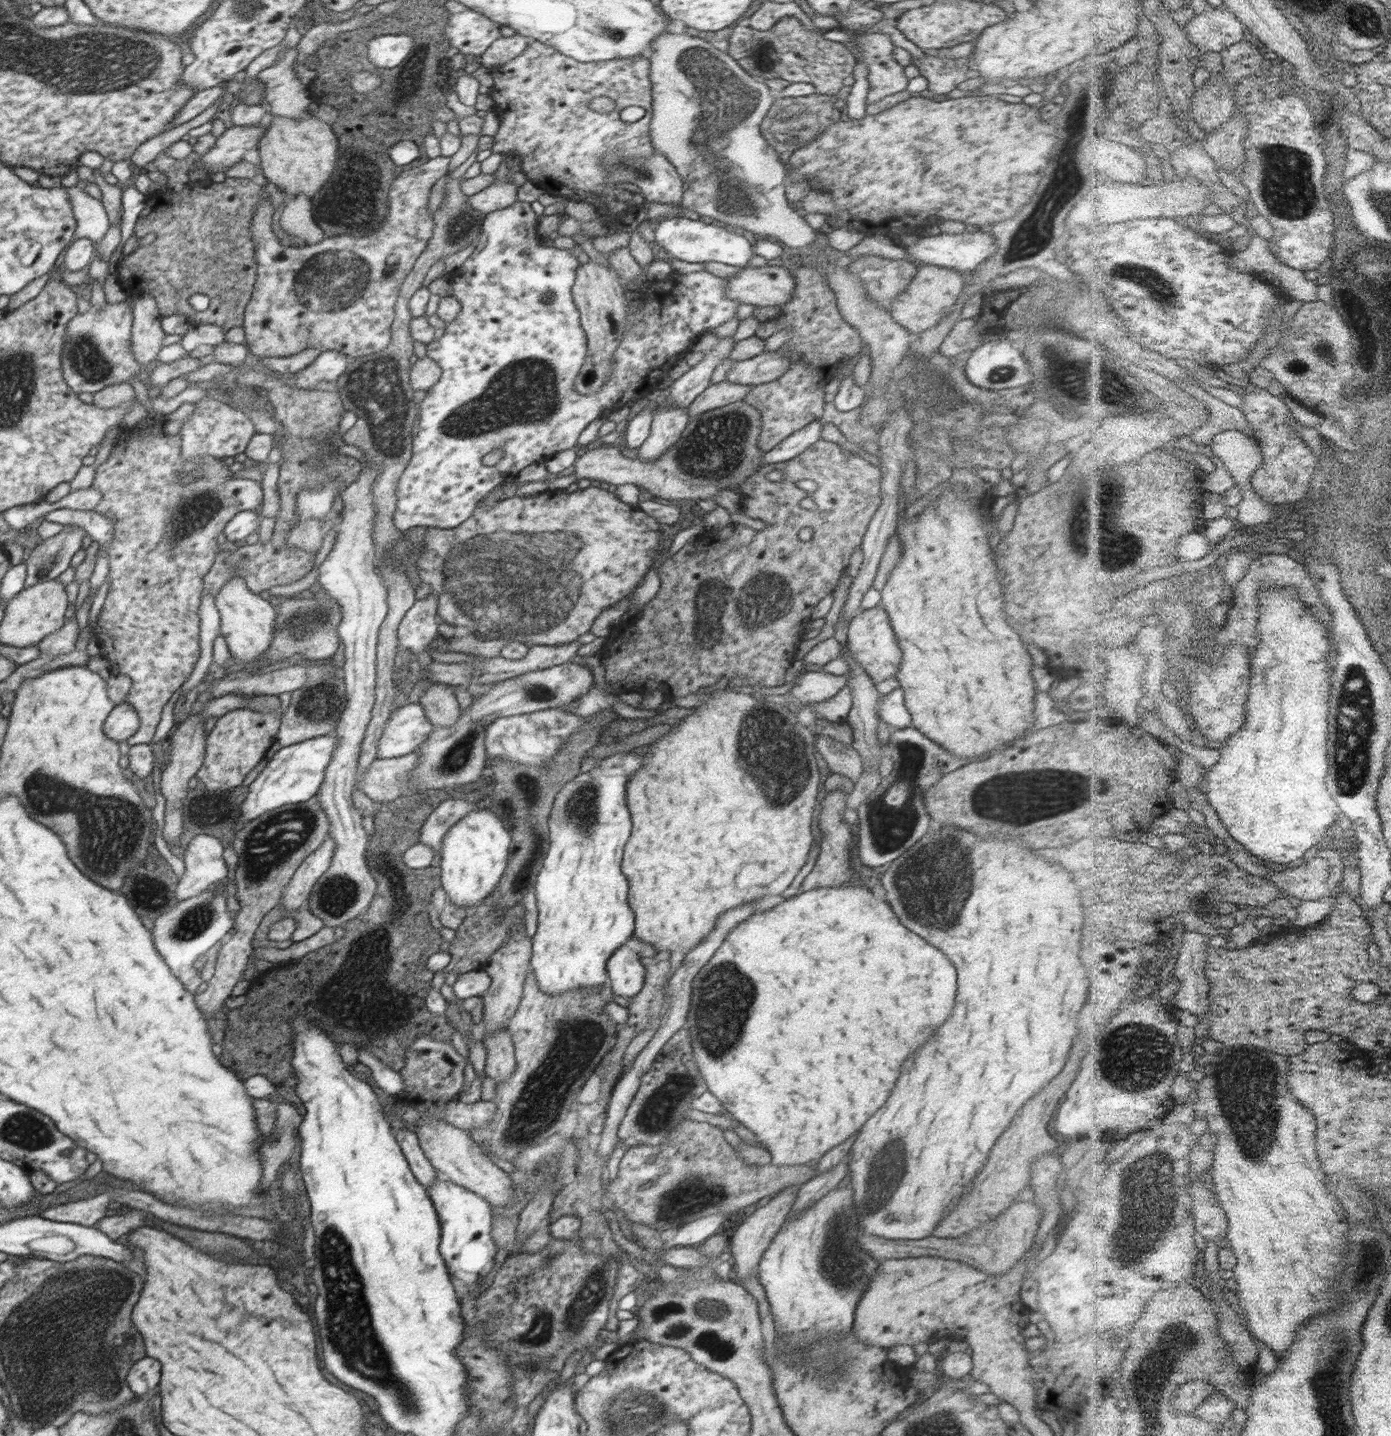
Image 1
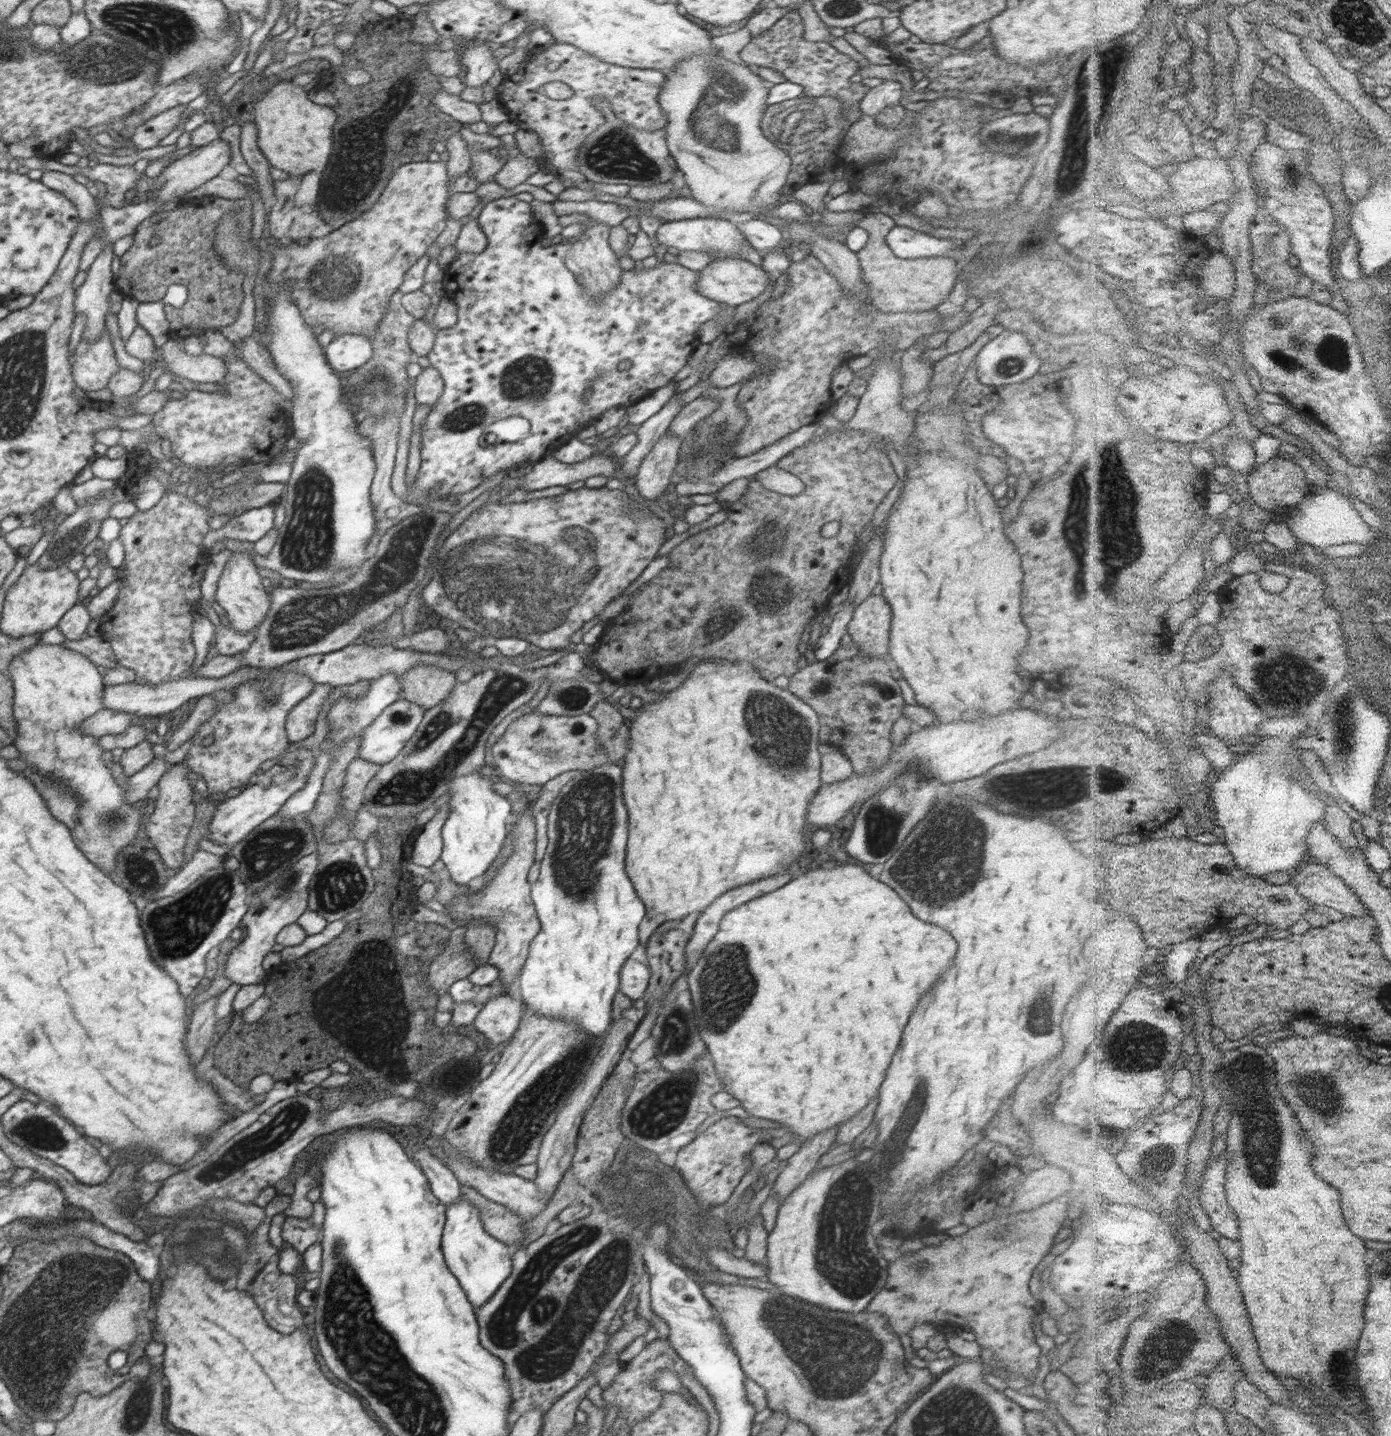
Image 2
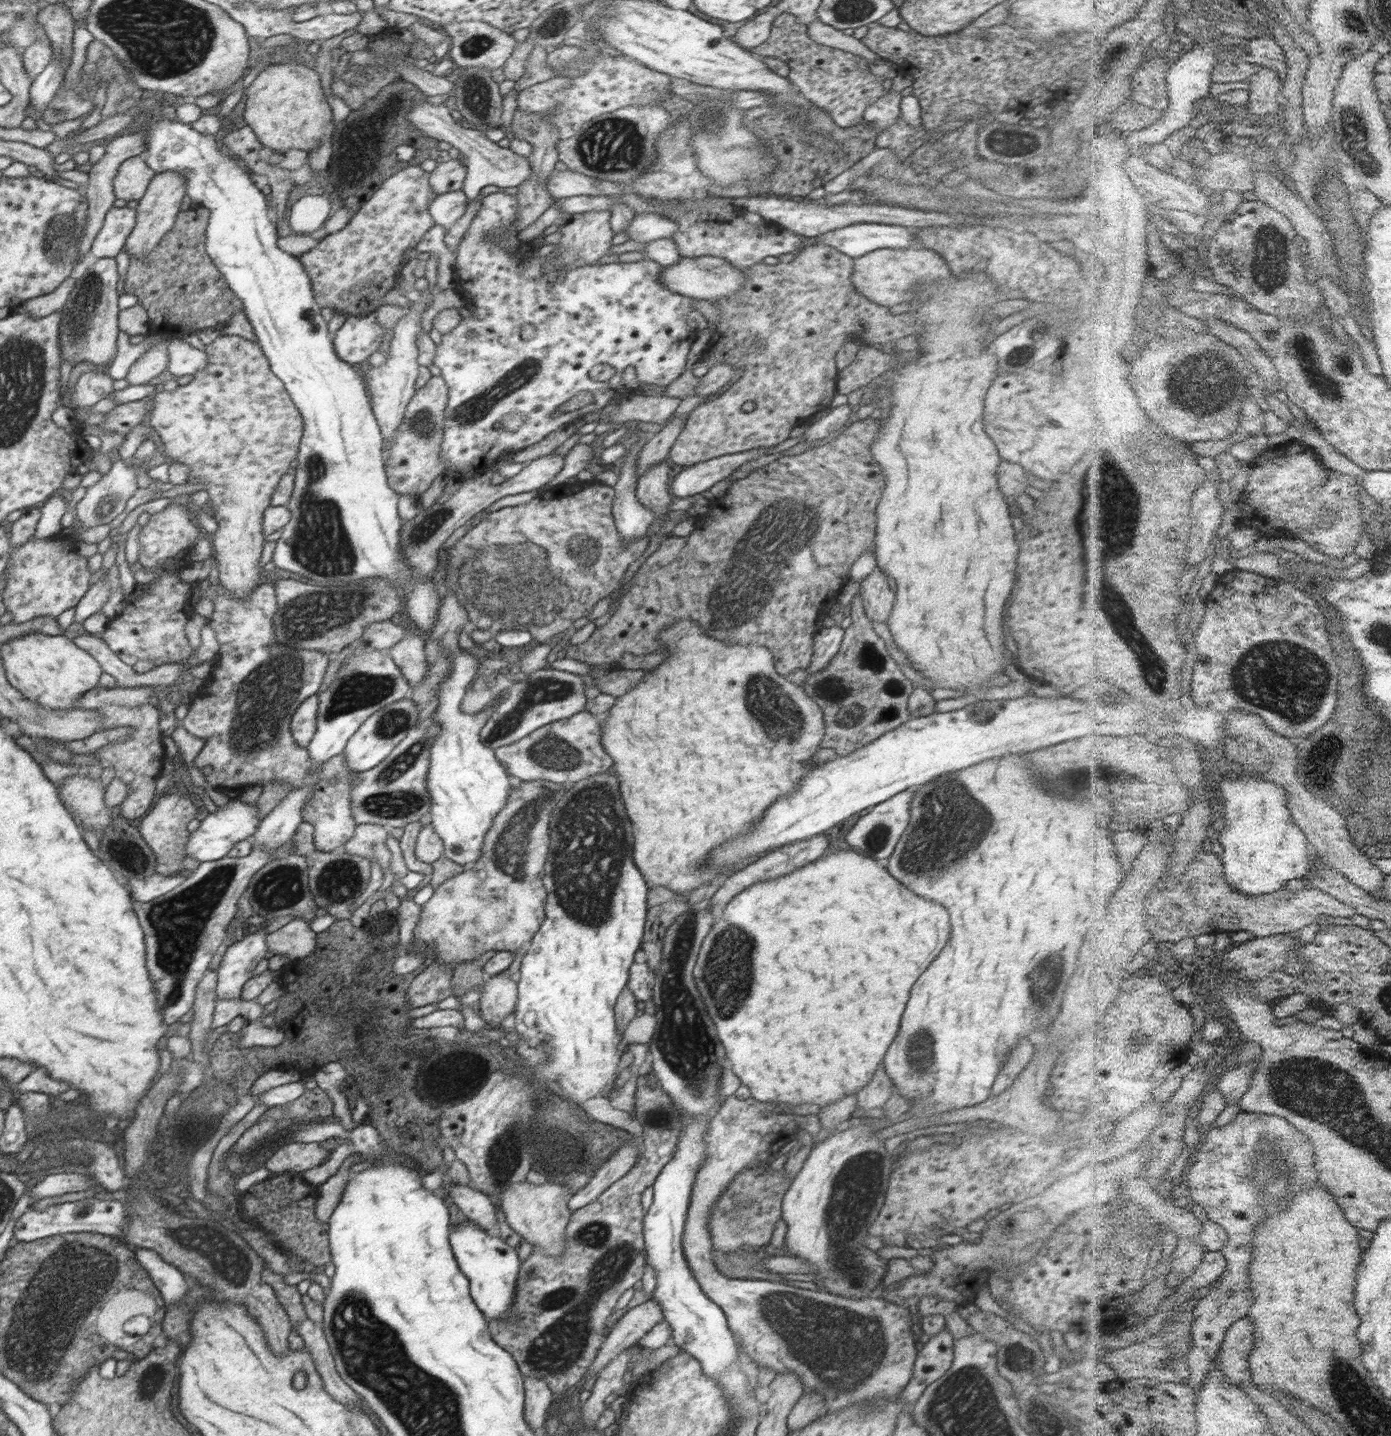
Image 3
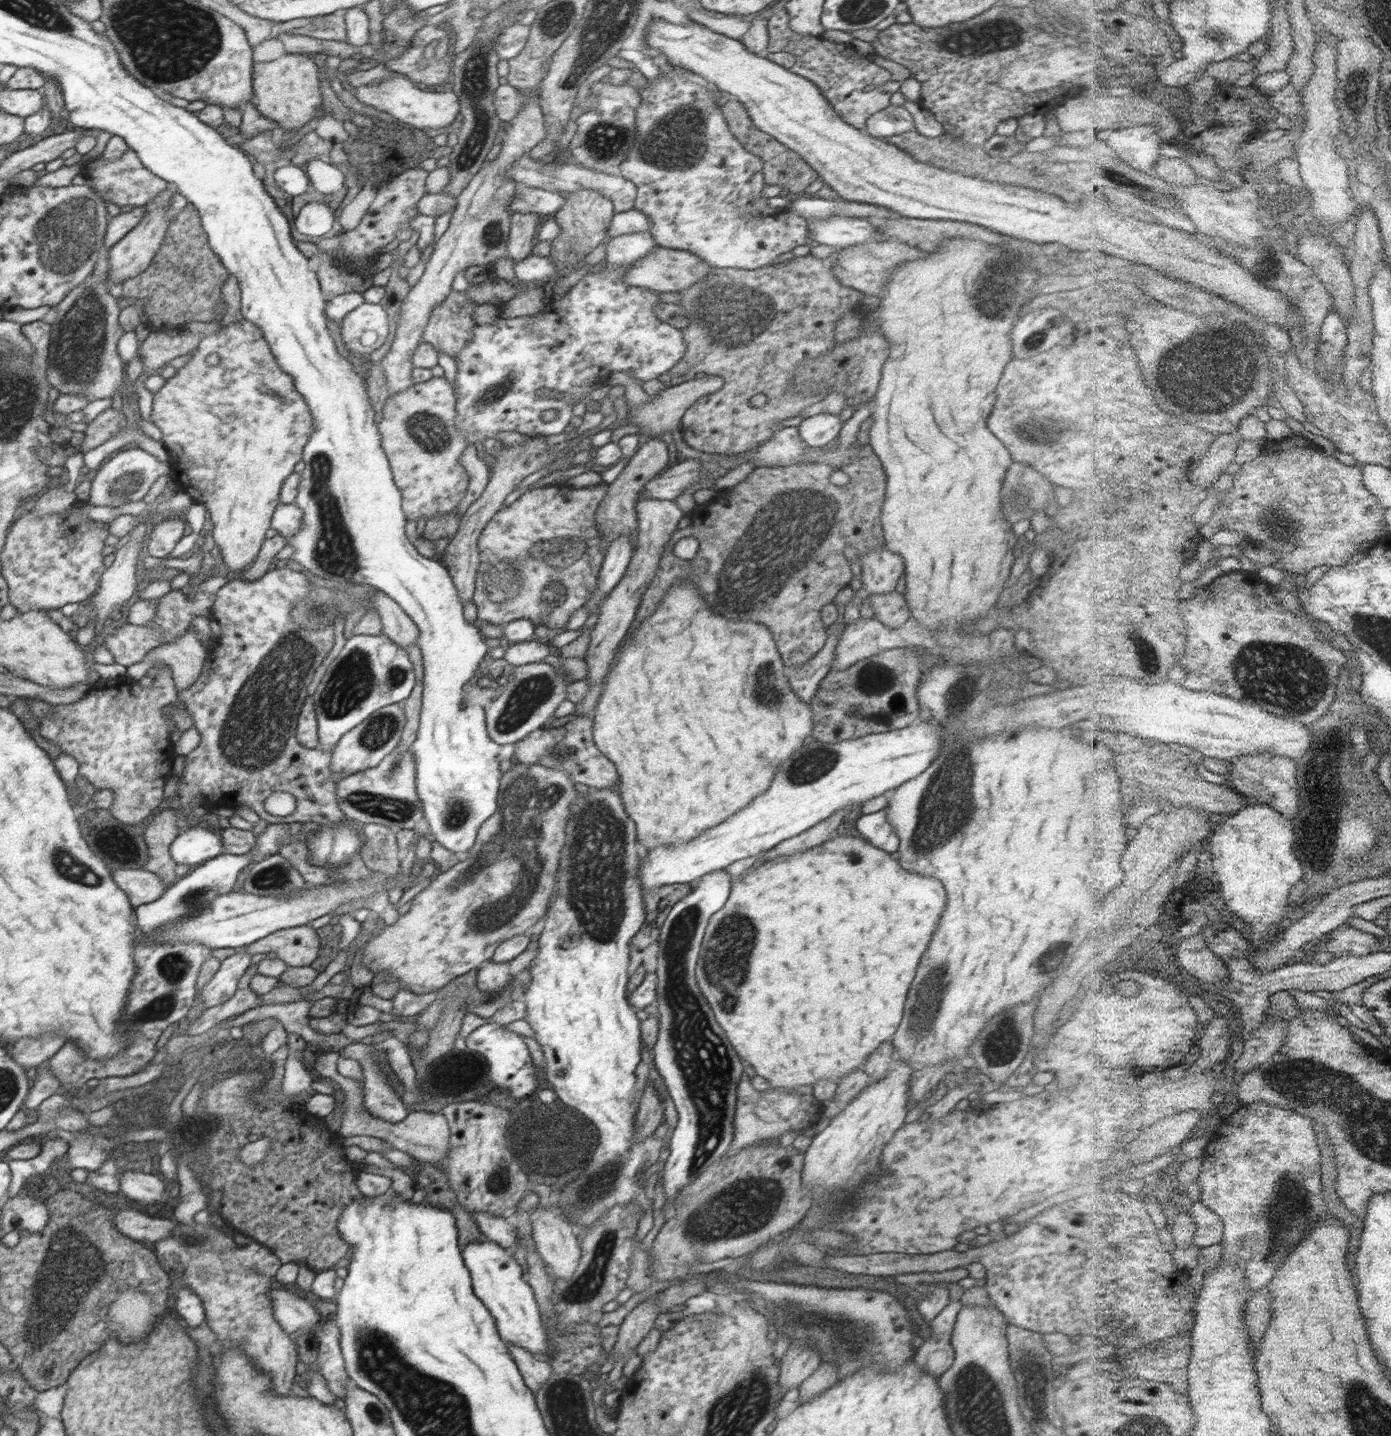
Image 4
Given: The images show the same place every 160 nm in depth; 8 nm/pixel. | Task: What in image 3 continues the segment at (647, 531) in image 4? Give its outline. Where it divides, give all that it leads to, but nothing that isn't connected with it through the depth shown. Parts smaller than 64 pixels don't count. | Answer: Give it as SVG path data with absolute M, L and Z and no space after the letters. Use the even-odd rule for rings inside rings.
M668 458L646 469L637 480L636 496L642 506L655 512L655 520L666 514L666 508L672 504L670 491L670 467Z

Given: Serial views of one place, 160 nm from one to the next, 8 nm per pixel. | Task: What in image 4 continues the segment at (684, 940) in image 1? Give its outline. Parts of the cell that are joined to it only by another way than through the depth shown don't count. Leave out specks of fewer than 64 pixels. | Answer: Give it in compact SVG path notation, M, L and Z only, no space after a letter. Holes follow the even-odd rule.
M689 577L678 580L675 585L672 585L666 591L658 609L652 613L652 617L644 620L644 623L634 631L634 635L630 635L628 640L624 641L620 652L617 652L615 658L618 659L618 664L606 677L603 691L593 711L593 741L600 752L607 756L617 768L624 810L636 822L637 838L646 850L652 850L658 844L670 846L694 840L705 830L720 824L735 812L742 810L770 786L783 761L788 760L793 752L807 742L813 731L812 707L802 702L788 683L787 669L768 626L752 621L732 621L726 617L716 616L714 612L710 612L710 606L705 599L706 596L699 593Z

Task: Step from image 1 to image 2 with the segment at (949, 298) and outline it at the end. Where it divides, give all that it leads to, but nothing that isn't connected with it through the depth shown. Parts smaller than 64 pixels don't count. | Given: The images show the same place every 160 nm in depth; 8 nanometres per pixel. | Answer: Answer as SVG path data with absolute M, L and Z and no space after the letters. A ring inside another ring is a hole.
M884 212L868 213L855 223L868 232L866 248L857 253L861 273L868 288L868 298L878 310L886 313L904 313L932 310L947 298L960 275L961 266L950 257L908 260L894 257L885 238L895 226L892 217Z

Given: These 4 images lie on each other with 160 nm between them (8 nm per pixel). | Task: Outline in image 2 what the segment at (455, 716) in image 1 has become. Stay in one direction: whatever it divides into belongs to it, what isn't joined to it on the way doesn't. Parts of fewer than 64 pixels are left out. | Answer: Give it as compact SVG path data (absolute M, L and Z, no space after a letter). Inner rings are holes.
M428 662L414 664L406 675L400 678L402 698L423 705L425 710L435 707L448 698L457 683L454 673L428 665Z

